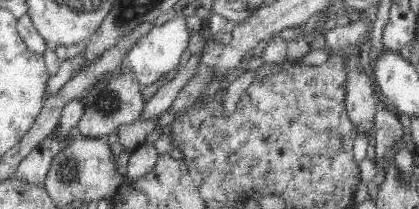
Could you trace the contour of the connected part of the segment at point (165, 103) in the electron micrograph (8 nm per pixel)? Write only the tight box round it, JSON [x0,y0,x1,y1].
[141,53,202,121]

